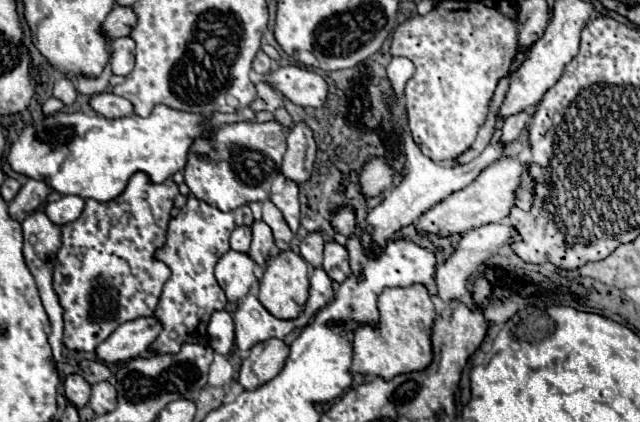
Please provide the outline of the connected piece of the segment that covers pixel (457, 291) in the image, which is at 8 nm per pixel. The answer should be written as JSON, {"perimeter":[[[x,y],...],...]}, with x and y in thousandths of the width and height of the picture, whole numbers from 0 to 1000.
{"perimeter":[[[758,531],[752,540],[742,540],[742,545],[733,545],[733,550],[720,555],[720,569],[717,569],[711,597],[692,626],[686,626],[683,640],[680,640],[680,668],[683,668],[683,687],[686,687],[683,701],[692,716],[717,711],[730,720],[733,730],[739,730],[736,727],[739,718],[731,685],[733,664],[736,664],[739,645],[752,626],[758,626],[758,616],[764,616],[767,607],[780,602],[780,592],[786,592],[789,583],[795,583],[798,573],[805,573],[808,564],[811,564],[808,545],[798,540],[795,531]]]}

